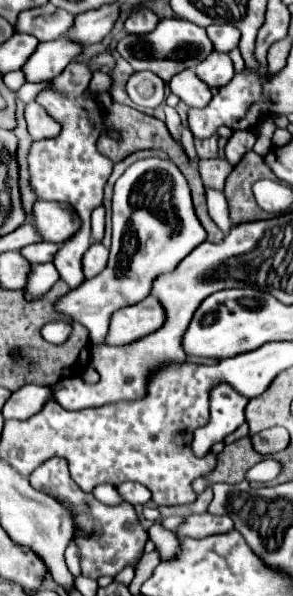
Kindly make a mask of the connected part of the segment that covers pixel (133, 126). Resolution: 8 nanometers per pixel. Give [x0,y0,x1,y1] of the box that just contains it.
[97,103,221,243]

